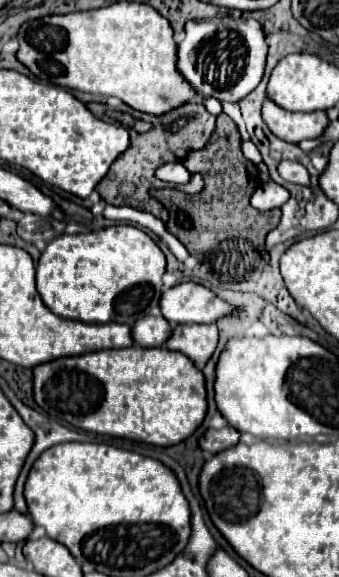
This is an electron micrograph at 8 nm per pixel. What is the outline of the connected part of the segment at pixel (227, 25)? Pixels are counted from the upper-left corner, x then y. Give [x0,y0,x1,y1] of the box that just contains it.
[177,16,269,102]

